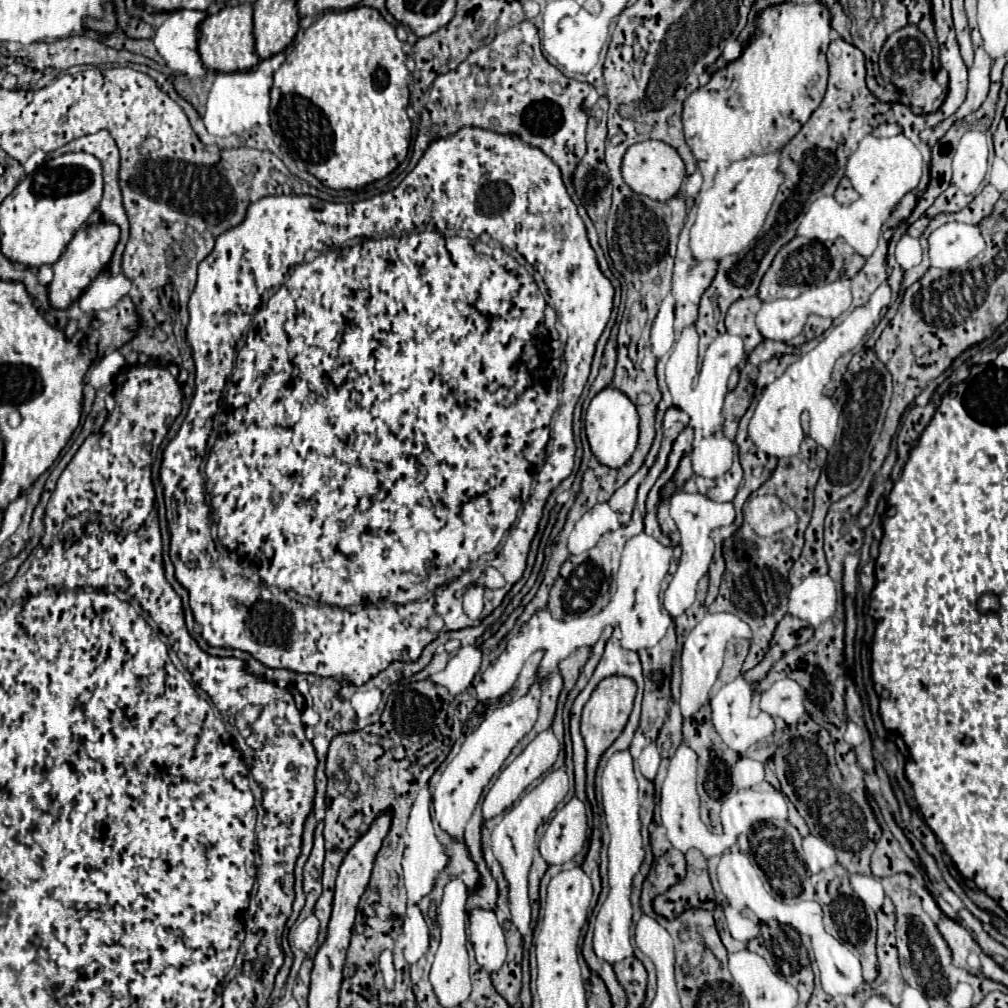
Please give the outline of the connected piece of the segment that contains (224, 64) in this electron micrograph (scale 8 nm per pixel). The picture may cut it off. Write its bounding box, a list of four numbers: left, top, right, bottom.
[198,4,258,72]

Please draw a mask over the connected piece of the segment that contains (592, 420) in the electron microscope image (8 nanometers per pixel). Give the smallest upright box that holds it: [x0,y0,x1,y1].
[584,388,638,470]

